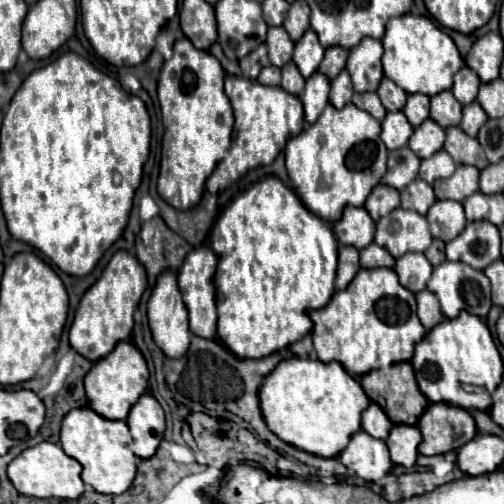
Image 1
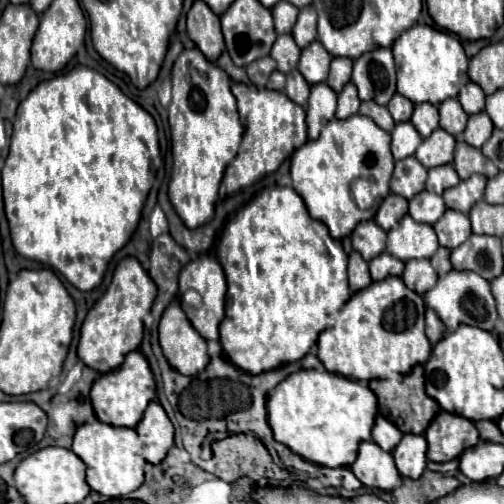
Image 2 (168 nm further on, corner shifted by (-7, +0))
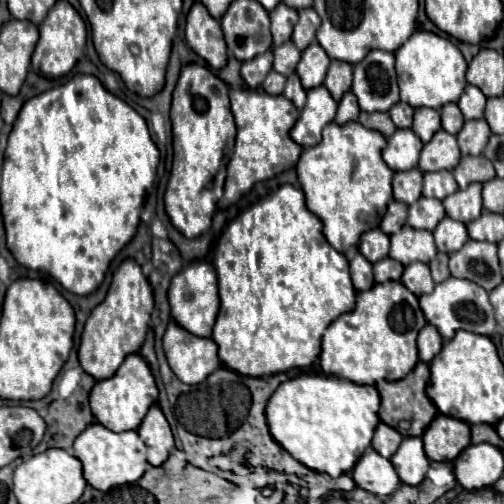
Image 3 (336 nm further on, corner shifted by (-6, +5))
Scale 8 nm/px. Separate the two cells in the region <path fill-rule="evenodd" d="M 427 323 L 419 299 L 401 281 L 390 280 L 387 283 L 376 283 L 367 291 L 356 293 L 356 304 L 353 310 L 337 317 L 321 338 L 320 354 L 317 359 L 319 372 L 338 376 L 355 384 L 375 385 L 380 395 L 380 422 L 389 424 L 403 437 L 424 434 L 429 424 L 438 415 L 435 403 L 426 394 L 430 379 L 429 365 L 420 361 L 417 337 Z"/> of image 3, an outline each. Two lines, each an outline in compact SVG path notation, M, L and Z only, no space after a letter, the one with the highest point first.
M395 280L376 283L367 291L356 293L356 304L353 310L341 314L325 329L317 359L320 365L319 372L361 385L375 385L379 380L402 379L420 361L417 337L426 323L418 297L405 284Z
M419 361L415 368L412 368L411 372L402 379L392 381L379 380L375 384L375 388L377 388L380 395L380 410L378 412L380 422L389 424L391 428L395 428L403 437L422 437L429 424L438 415L435 403L426 394L429 379L430 370L428 363Z

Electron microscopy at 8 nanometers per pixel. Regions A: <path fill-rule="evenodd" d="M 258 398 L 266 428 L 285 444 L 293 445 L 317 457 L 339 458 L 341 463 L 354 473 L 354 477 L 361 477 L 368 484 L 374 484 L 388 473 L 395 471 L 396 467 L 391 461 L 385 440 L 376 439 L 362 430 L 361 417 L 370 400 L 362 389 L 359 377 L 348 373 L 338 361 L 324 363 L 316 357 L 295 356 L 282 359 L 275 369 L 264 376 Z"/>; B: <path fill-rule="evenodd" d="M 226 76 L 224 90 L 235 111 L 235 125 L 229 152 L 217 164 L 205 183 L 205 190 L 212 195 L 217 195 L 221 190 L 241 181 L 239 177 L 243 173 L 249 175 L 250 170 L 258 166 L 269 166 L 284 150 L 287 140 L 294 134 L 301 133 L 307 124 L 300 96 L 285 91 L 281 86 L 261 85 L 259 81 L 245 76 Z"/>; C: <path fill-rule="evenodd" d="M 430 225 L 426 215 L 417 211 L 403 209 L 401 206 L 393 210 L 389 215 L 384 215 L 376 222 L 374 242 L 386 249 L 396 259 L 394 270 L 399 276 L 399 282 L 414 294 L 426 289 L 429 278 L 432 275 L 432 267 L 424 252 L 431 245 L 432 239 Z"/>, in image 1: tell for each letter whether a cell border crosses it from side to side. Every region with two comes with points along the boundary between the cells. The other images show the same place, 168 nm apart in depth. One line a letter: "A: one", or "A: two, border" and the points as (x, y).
A: two, border (361, 430), (356, 430), (350, 435), (348, 442), (340, 451), (338, 457)
B: one
C: two, border (423, 252), (405, 252), (396, 259)

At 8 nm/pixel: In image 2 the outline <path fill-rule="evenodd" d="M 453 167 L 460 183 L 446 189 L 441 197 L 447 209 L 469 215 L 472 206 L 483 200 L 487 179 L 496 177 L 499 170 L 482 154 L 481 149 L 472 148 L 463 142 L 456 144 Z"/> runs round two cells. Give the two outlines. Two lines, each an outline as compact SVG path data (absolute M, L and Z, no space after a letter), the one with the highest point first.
M457 142L456 144L453 167L460 180L468 179L474 174L480 174L487 179L491 179L499 173L496 166L482 154L481 149L472 148L463 142Z
M480 174L471 175L468 179L460 180L456 187L446 189L441 197L447 209L460 211L464 215L469 215L472 206L483 200L486 190L487 178Z

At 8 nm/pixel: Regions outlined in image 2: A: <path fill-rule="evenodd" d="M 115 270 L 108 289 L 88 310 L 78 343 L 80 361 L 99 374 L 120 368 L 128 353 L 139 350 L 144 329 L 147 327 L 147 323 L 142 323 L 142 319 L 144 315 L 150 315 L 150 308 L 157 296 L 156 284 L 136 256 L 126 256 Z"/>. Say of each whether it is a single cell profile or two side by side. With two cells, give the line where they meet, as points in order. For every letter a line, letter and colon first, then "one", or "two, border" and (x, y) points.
A: one

